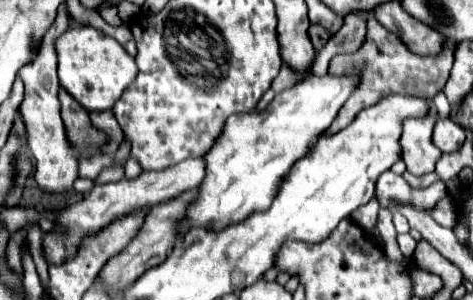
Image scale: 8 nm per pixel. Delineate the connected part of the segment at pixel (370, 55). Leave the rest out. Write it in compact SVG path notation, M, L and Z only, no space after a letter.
M366 19L366 41L364 45L352 53L352 55L336 55L330 61L330 75L346 75L348 71L354 71L356 67L360 67L360 63L364 63L364 71L360 73L360 83L356 85L356 91L352 91L352 97L348 97L348 101L344 103L344 109L340 109L340 115L336 115L332 127L328 131L324 131L324 135L332 135L334 131L340 131L344 125L348 125L362 109L386 99L388 95L416 95L422 99L432 99L448 81L450 75L450 67L452 67L452 51L454 51L454 41L446 39L444 43L444 51L438 57L422 57L416 55L412 51L408 51L408 47L390 31L386 31L384 27L380 27L380 23L376 23L376 19Z

